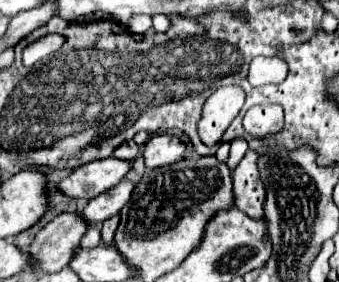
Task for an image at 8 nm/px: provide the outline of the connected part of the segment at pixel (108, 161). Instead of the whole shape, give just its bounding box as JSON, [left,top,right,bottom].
[60,157,132,199]

